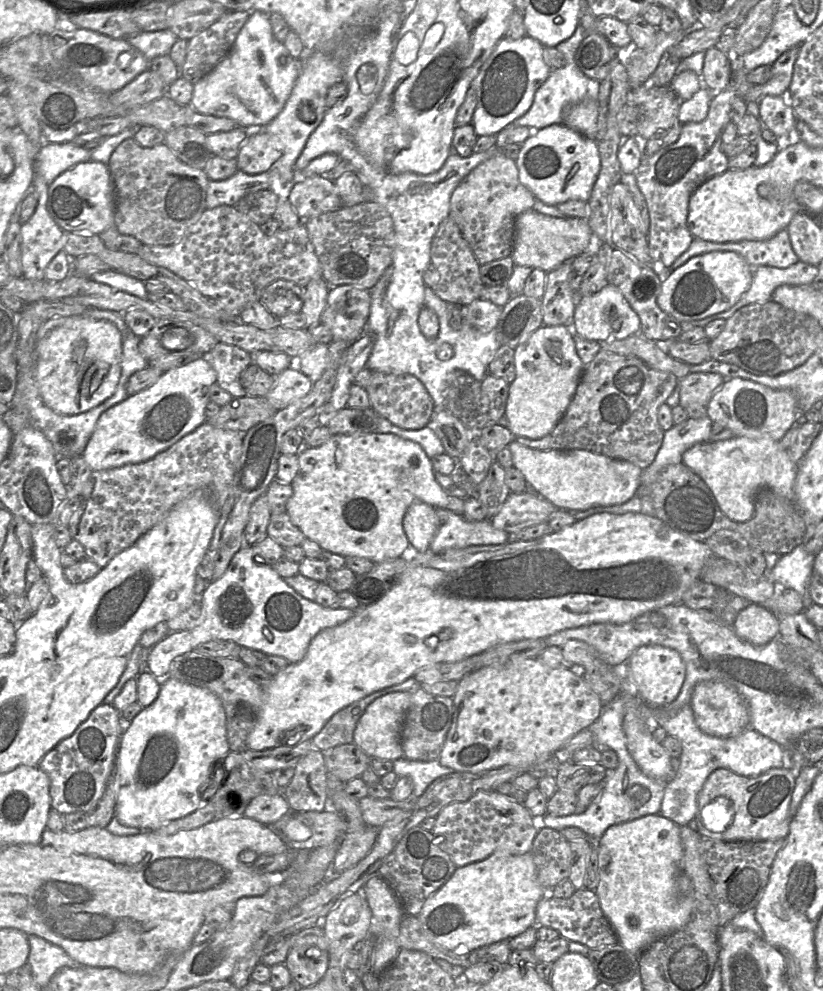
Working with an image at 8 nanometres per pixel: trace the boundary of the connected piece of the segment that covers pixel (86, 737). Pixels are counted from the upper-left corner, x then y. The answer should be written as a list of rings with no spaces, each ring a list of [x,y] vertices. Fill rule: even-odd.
[[[101,703],[75,732],[58,743],[39,762],[50,779],[51,808],[65,815],[91,811],[103,795],[114,771],[121,735],[125,730],[122,714],[112,704]]]

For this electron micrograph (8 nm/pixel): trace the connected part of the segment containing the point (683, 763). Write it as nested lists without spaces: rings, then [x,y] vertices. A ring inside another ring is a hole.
[[[690,705],[676,712],[662,711],[657,715],[657,723],[666,733],[678,738],[682,745],[680,766],[671,780],[666,783],[659,814],[679,826],[687,825],[695,819],[698,794],[707,777],[718,768],[727,768],[738,775],[754,777],[771,768],[782,767],[782,746],[776,741],[746,728],[736,736],[720,738],[704,733],[696,724]]]

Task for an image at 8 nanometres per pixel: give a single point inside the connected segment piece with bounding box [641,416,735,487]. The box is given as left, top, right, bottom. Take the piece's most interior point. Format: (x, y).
(679, 438)

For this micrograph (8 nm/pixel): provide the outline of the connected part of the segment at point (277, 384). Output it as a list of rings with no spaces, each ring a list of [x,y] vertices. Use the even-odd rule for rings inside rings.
[[[296,365],[273,376],[273,387],[265,397],[277,411],[308,394],[314,384]]]

